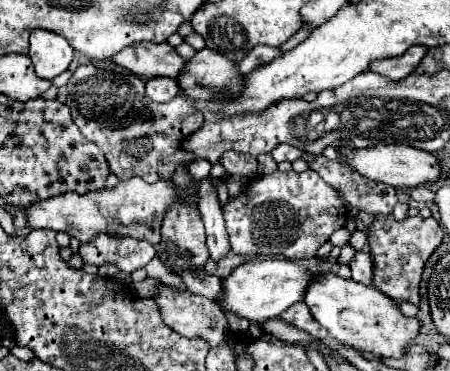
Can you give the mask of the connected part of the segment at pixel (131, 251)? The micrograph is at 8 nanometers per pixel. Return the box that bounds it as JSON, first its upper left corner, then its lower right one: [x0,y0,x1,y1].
[80,235,154,273]

